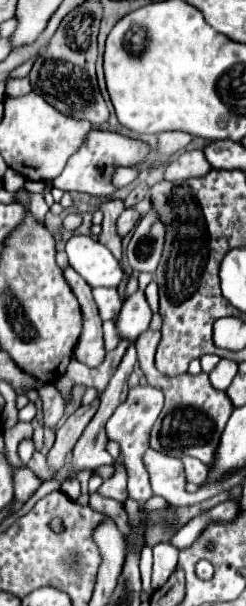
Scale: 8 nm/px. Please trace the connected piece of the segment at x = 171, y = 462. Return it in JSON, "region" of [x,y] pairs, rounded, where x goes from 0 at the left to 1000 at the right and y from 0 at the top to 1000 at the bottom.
{"region":[[[602,741],[585,748],[585,771],[602,777],[626,817],[667,820],[691,833],[789,833],[821,827],[797,817],[756,814],[756,790],[732,757]]]}

